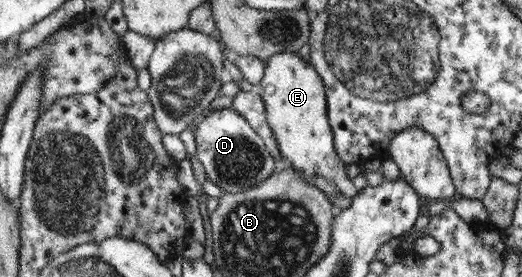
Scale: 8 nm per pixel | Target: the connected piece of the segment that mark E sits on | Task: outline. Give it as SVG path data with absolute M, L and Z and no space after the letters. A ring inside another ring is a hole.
M296 52L276 54L268 58L265 64L264 77L256 90L263 96L264 103L267 103L268 123L271 123L272 131L276 134L276 141L284 161L305 180L312 182L314 175L325 177L328 179L327 181L334 181L334 185L342 191L342 195L354 197L359 190L356 189L352 181L346 178L347 164L339 158L338 152L336 152L334 132L330 127L327 116L326 87L316 68L310 61L306 62Z

